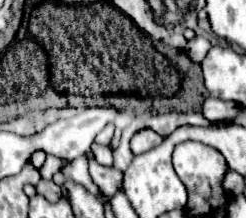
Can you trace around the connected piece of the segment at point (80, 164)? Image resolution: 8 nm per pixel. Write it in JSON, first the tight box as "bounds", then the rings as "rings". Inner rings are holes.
{"bounds":[61,157,99,197],"rings":[[[81,157],[81,161],[73,161],[73,163],[63,165],[63,167],[61,167],[61,173],[63,173],[67,179],[81,181],[83,187],[87,187],[91,193],[95,193],[95,195],[99,197],[97,187],[93,185],[93,181],[91,181],[91,177],[89,177],[89,171],[87,171],[87,159],[85,159],[85,157]]]}

